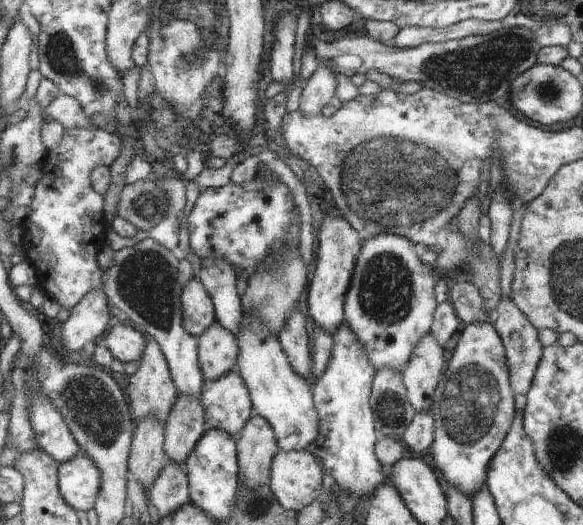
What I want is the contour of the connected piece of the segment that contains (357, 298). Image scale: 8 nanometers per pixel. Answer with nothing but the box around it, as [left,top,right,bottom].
[344,232,438,372]

